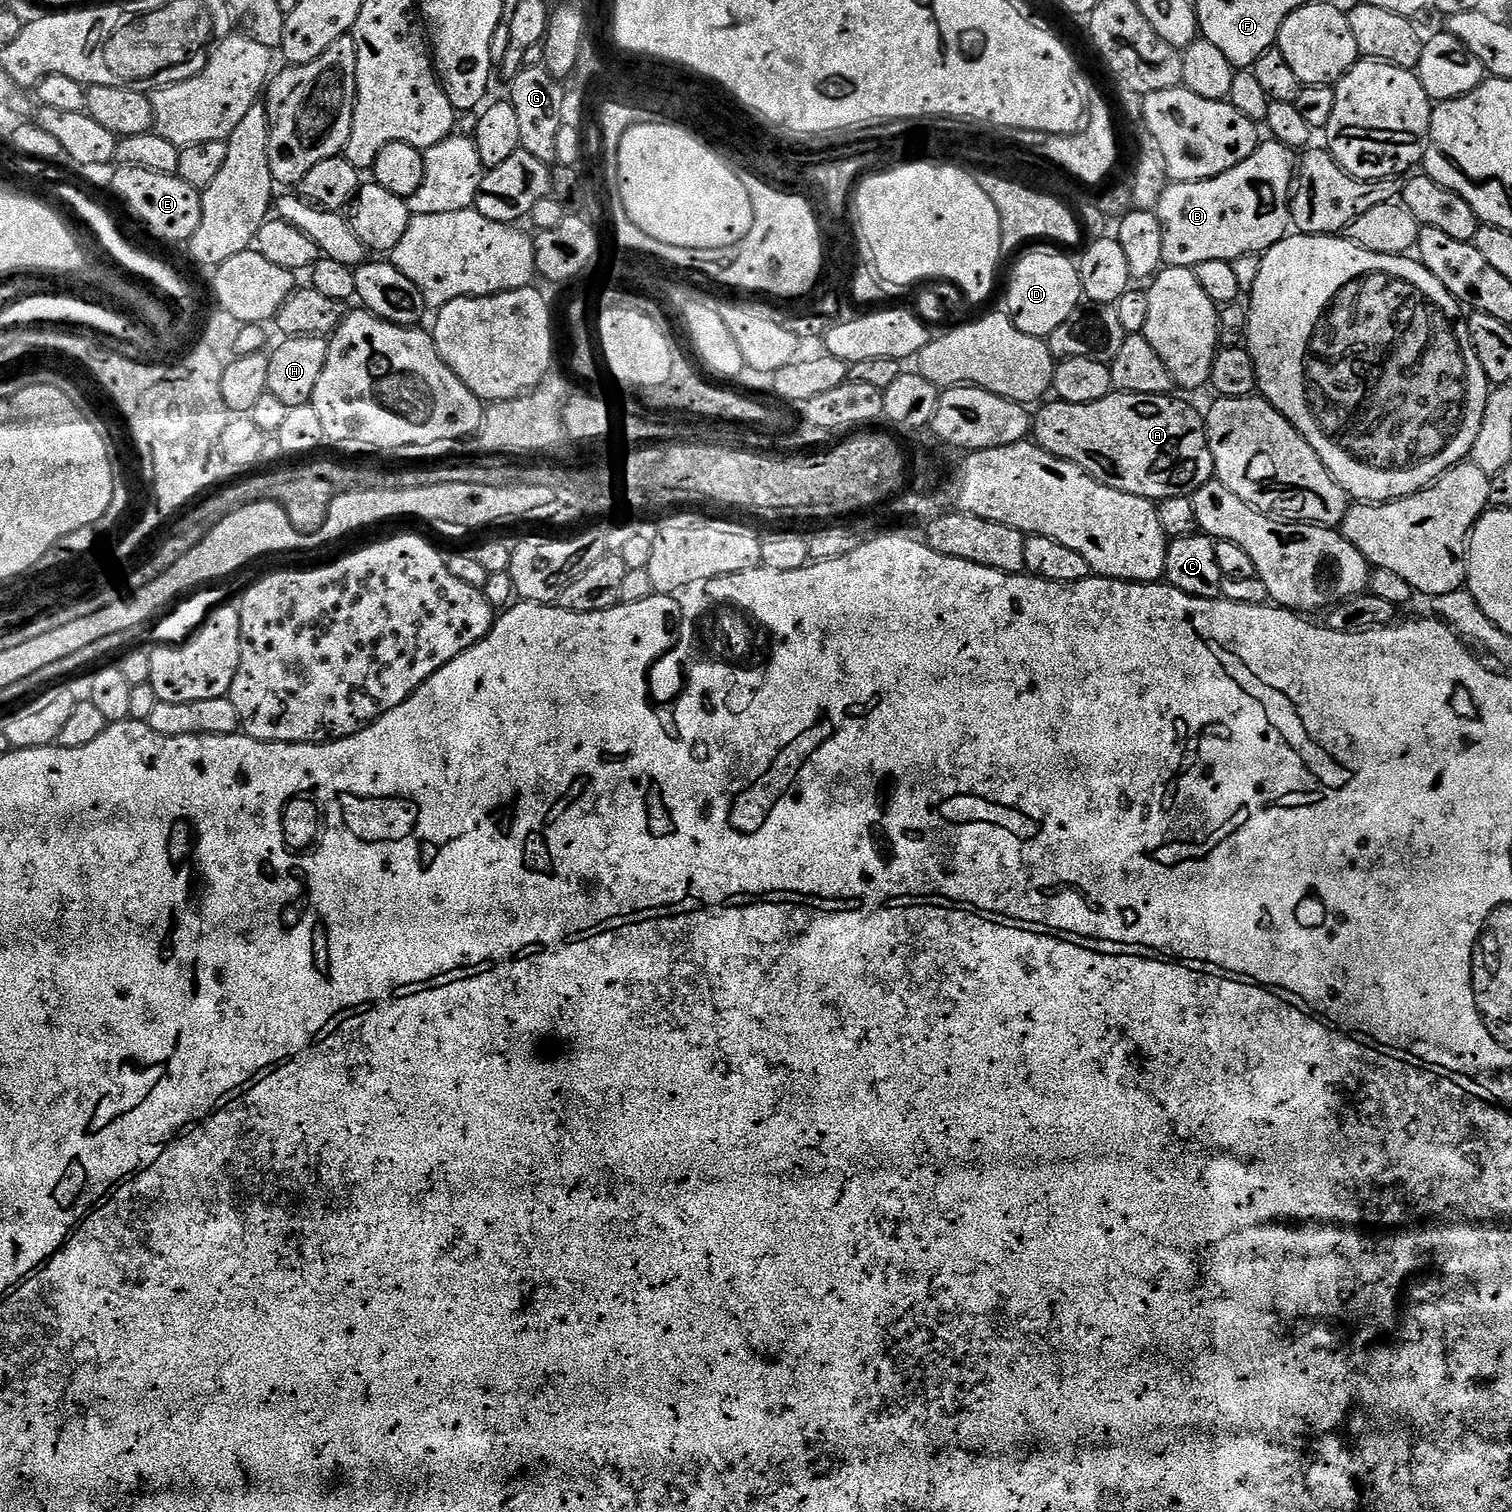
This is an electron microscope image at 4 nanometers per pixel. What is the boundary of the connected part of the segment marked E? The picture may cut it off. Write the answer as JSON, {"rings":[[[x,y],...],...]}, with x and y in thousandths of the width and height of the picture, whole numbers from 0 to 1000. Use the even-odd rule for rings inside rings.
{"rings":[[[77,110],[74,116],[74,124],[77,130],[104,156],[106,159],[112,159],[116,161],[118,159],[126,159],[127,155],[134,147],[133,125],[120,120],[118,116],[102,115],[102,112]]]}

